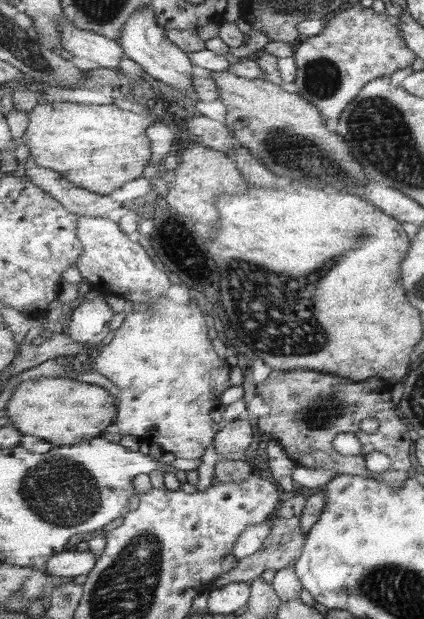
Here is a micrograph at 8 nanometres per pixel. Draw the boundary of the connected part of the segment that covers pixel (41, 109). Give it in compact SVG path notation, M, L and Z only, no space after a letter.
M75 102L38 104L29 114L30 126L22 141L29 148L29 161L60 173L72 184L99 195L110 195L128 181L142 177L146 165L155 161L146 128L158 121L152 113L132 113L114 104Z

